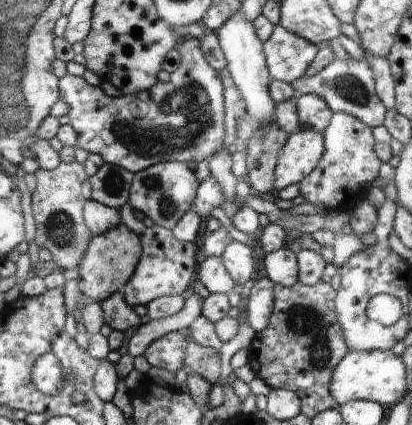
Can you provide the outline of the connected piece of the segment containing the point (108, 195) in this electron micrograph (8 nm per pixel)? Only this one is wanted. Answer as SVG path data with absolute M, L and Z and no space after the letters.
M105 162L95 175L88 178L91 199L119 210L129 201L133 176L129 170Z

